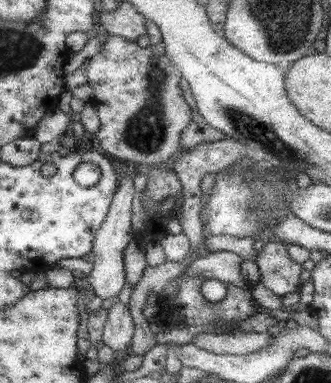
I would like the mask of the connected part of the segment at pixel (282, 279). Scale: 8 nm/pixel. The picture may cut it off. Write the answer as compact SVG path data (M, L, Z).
M267 238L263 250L256 253L253 260L258 266L260 283L279 297L285 296L287 292L299 292L301 288L301 266L289 259L286 249L285 243Z

